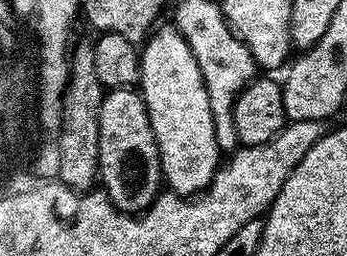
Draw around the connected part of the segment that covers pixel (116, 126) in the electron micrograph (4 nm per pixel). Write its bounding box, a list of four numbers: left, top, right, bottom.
[97,86,163,214]

